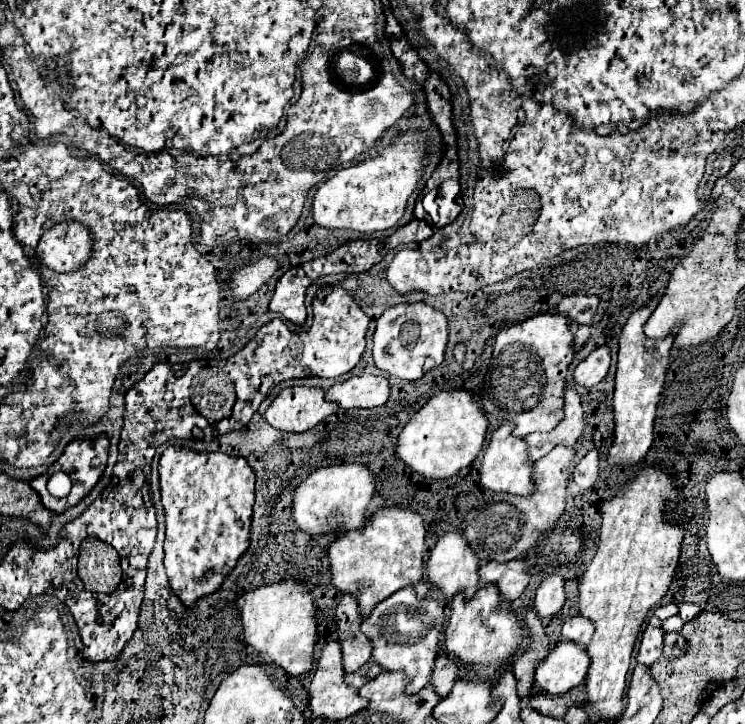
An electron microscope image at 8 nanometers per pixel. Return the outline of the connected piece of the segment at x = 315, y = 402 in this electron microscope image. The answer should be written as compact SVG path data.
M287 387L269 405L265 419L275 429L287 433L305 433L333 415L339 405L323 399L323 389L317 387Z

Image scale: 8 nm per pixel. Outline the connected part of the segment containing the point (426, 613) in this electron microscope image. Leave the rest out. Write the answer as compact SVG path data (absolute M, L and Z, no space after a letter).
M403 587L373 609L361 631L373 643L373 659L387 671L405 671L411 677L407 693L419 693L431 681L431 669L443 641L443 623L445 609L437 599L419 599L415 589Z

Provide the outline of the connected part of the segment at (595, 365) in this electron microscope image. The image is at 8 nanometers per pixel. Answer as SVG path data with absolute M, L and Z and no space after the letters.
M597 347L587 359L583 359L573 373L573 379L577 385L581 387L593 387L597 385L609 371L609 363L611 363L611 351L609 347Z

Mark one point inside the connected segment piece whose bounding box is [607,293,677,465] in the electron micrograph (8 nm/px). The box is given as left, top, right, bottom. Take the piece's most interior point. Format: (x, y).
(642, 367)

